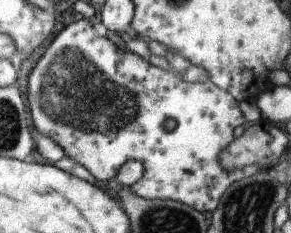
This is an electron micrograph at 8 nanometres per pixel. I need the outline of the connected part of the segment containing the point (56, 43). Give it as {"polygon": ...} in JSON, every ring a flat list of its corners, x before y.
{"polygon":[[76,16,76,19,73,19,70,24,62,28,52,39,44,54,38,59,36,66,28,75,27,96,27,99,30,101,32,123,36,131,43,136,51,137,52,141,55,141,70,159,73,159,76,163,82,165,84,169,87,169,97,179,97,183,104,185,109,179,115,177,117,171,127,161,139,161,143,165,144,173,130,188,137,196,149,200,174,200,189,205,203,214,213,212,218,207,220,198,232,183,250,177,262,169,258,164,250,164,241,168,225,170,219,160,219,156,233,142,234,129,238,125,244,125,247,121,240,110,239,102,225,89,219,88,210,80,198,83,186,82,178,77,174,71,163,70,161,67,150,63,147,58,118,47,107,37,96,36,94,28,90,25,90,20,83,16]]}

